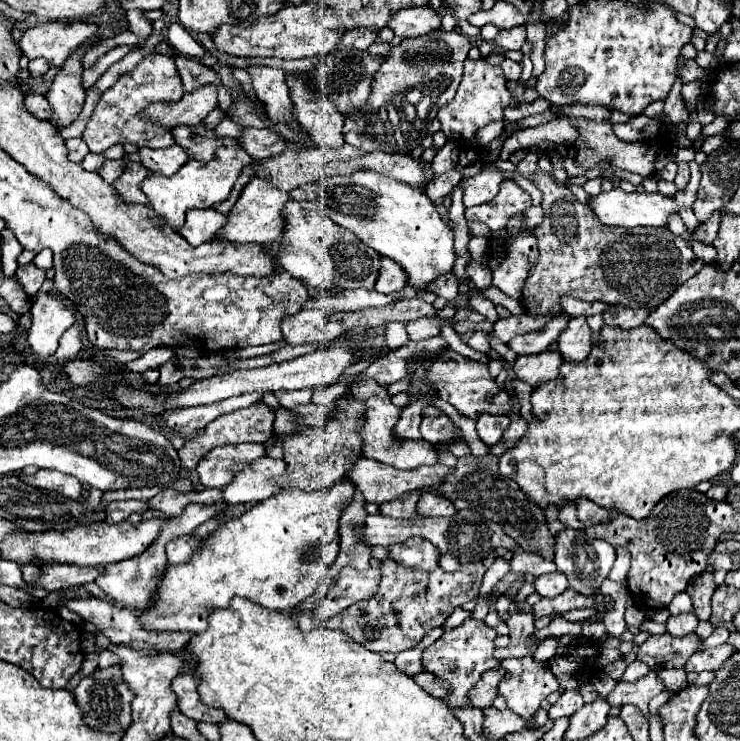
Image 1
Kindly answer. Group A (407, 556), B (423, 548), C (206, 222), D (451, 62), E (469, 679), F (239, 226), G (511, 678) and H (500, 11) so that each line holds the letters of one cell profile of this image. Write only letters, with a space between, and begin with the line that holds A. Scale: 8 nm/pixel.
A B
C
D
E
F
G
H

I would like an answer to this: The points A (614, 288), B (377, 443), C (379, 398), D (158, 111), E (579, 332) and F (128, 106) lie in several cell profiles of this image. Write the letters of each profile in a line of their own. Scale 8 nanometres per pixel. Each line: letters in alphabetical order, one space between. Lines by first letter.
A
B C
D
E
F

